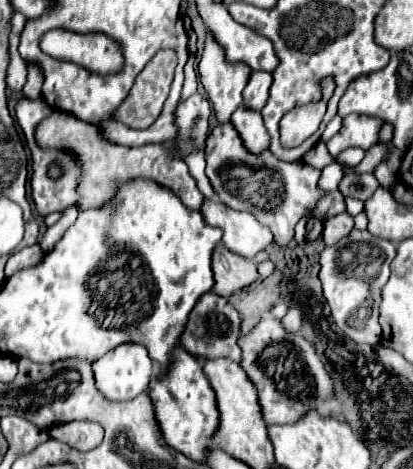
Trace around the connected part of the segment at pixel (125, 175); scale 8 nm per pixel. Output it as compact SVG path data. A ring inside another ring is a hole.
M54 111L52 115L43 119L38 125L35 137L38 144L46 148L64 149L74 152L82 160L82 173L77 192L80 195L77 204L82 209L108 205L114 201L120 185L132 179L150 179L172 193L180 197L180 201L190 207L190 209L200 209L202 207L202 193L196 187L194 177L188 171L188 165L182 159L172 159L168 151L164 151L164 145L144 145L144 147L124 147L116 145L106 140L100 131L70 114ZM106 185L106 187L104 187Z

